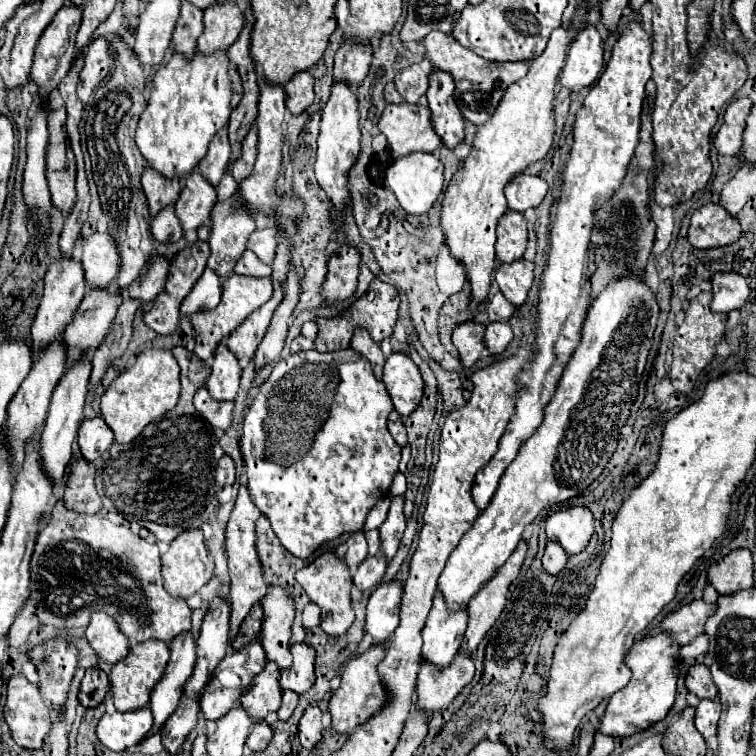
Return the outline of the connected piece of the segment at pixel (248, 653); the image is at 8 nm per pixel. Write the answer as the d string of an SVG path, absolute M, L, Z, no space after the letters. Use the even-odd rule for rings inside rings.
M253 640L251 644L247 644L247 648L233 652L231 656L225 656L219 666L215 668L215 674L211 678L211 682L203 688L201 698L199 698L199 708L205 716L205 720L219 720L223 714L227 714L231 708L237 706L239 698L247 692L247 688L251 686L253 678L265 668L265 650L261 640Z

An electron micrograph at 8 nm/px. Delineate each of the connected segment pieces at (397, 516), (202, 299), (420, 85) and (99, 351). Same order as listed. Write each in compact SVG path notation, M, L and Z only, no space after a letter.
M395 496L387 514L387 520L379 528L381 532L381 550L391 560L399 548L405 530L405 516L403 516L403 496Z
M207 266L201 278L195 282L193 290L187 294L187 298L181 304L181 314L191 316L199 310L211 310L221 300L221 282L219 276Z
M411 64L409 68L401 70L395 76L395 88L401 94L401 98L409 104L417 104L419 98L427 92L429 82L427 82L427 74L419 64Z
M125 298L121 302L121 306L117 308L117 316L111 324L111 330L109 334L103 338L103 342L95 348L93 352L93 358L91 358L91 364L93 364L93 372L91 372L91 394L95 390L95 386L99 384L99 378L103 376L103 372L107 370L109 362L113 358L119 358L129 340L131 340L131 334L133 334L133 314L135 310L141 306L141 302L135 298Z

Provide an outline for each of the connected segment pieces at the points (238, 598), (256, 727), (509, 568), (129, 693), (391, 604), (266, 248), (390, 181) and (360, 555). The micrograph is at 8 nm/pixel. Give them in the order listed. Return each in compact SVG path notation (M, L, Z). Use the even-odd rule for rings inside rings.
M243 484L239 488L239 496L237 496L237 502L235 502L231 518L227 522L227 532L225 532L227 564L229 564L229 576L231 576L231 594L229 594L229 602L231 602L231 632L229 632L229 636L231 638L235 638L235 632L239 632L239 624L249 614L249 610L255 604L259 604L263 600L263 596L267 594L267 584L263 582L261 564L259 564L259 556L255 550L255 540L257 540L255 522L259 516L261 516L261 512L251 502L249 490Z
M265 720L255 722L255 724L253 724L253 730L251 730L249 738L247 738L247 746L249 746L253 752L261 752L261 750L265 750L267 744L271 742L271 736L273 736L273 732L271 732L271 728L269 728L269 724L267 724Z
M521 540L515 548L515 552L509 556L509 560L499 568L499 572L469 600L467 612L469 612L469 624L465 632L465 640L461 644L461 654L471 656L487 630L495 624L499 614L505 608L505 598L511 582L517 578L521 564L527 554L527 542Z
M147 640L143 644L135 644L129 648L129 654L125 656L125 666L113 666L109 680L111 680L111 690L113 690L113 702L119 712L131 712L139 708L147 708L151 688L159 682L163 676L163 668L169 660L169 646L159 642L159 640Z
M389 580L381 582L369 602L367 602L367 624L365 632L373 636L373 642L387 642L393 634L393 630L399 624L399 608L401 608L401 596L403 596L403 582L401 580Z
M263 228L263 230L255 230L251 236L249 236L249 242L247 242L247 248L253 250L257 254L257 258L265 264L271 264L273 258L275 258L275 248L277 248L277 228Z
M413 152L395 160L385 171L384 184L397 196L399 206L409 214L425 214L443 190L443 164L431 152Z
M363 532L351 534L347 540L347 554L345 554L345 562L349 564L349 568L357 568L365 558L367 558L367 540L363 536Z

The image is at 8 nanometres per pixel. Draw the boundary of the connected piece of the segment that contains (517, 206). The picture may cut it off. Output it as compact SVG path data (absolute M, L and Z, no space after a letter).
M527 174L515 176L505 188L509 210L515 212L525 212L527 208L539 206L545 194L547 194L547 182L541 180L539 176L527 176Z

